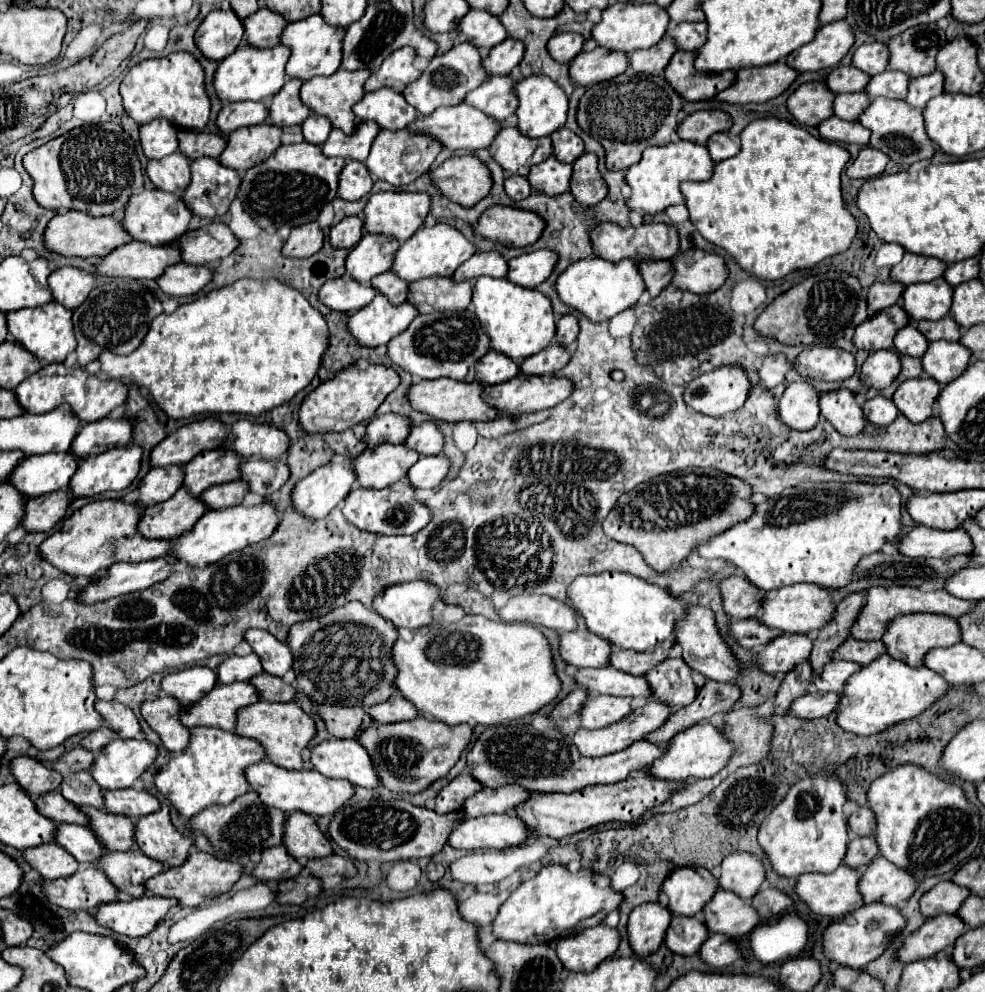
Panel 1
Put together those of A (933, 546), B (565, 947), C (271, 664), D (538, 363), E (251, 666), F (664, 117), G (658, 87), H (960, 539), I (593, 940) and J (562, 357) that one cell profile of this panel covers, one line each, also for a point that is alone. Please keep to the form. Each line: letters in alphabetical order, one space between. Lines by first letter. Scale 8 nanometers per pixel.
A H
B I
C
D J
E
F G

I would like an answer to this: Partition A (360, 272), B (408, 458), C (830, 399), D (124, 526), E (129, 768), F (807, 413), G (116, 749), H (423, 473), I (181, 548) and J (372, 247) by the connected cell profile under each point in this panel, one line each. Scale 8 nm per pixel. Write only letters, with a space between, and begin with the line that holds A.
A J
B
C
D
E G
F
H
I

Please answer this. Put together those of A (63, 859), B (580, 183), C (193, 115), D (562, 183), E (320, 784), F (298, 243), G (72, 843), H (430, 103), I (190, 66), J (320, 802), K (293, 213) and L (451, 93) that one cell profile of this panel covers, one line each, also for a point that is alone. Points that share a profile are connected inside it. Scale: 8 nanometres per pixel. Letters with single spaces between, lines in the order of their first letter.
A
B
C I
D
E J
F
G
H L
K

